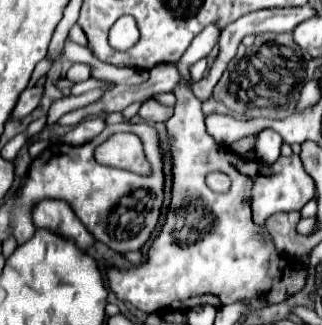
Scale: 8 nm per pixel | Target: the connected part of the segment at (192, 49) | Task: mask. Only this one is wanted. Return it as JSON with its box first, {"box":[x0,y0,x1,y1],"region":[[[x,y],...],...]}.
{"box":[177,23,221,81],"region":[[[211,23],[211,25],[207,25],[207,27],[195,37],[195,41],[189,45],[189,49],[187,49],[185,55],[179,59],[179,65],[177,65],[177,69],[181,71],[181,75],[183,75],[185,81],[189,81],[189,65],[193,65],[197,59],[207,57],[209,51],[217,45],[219,35],[221,35],[221,29],[219,29],[215,23]]]}

